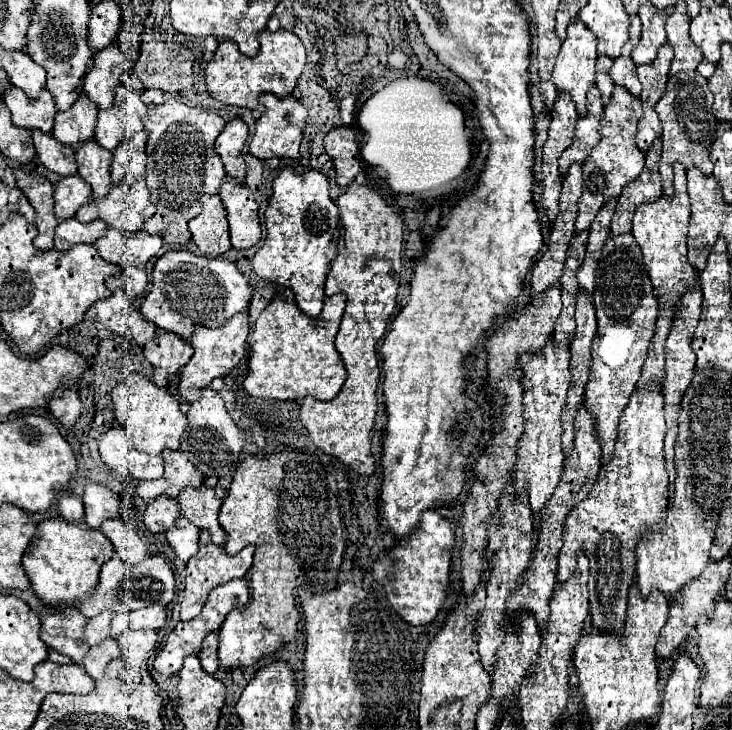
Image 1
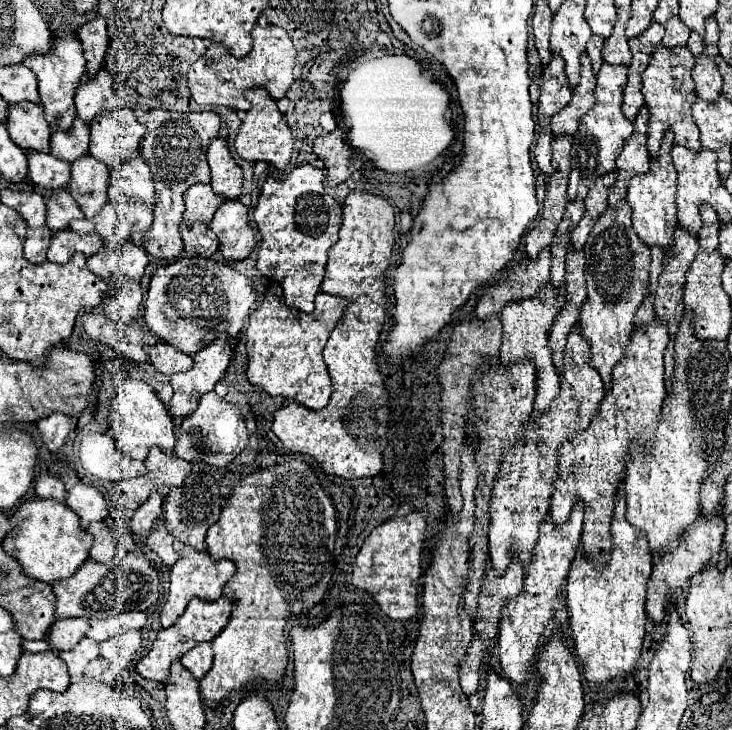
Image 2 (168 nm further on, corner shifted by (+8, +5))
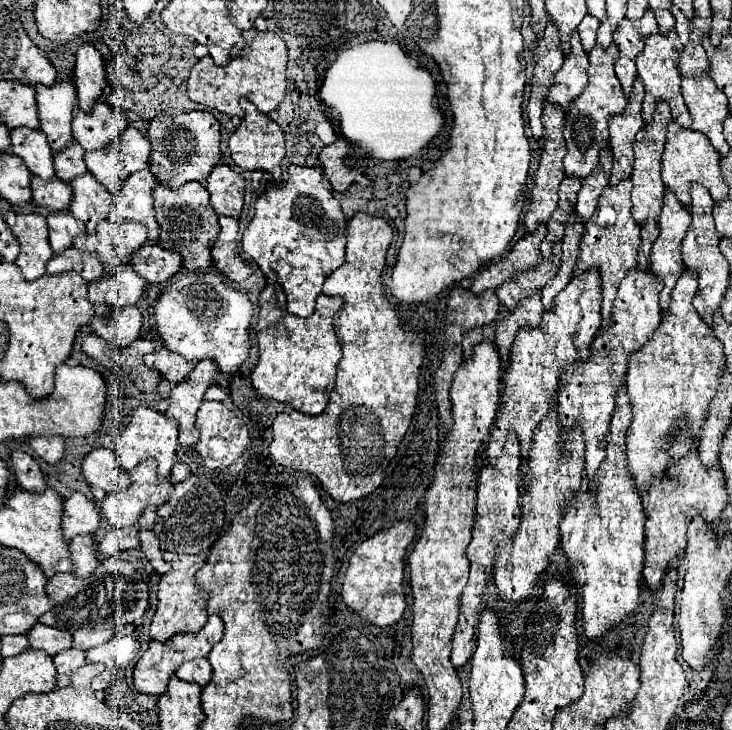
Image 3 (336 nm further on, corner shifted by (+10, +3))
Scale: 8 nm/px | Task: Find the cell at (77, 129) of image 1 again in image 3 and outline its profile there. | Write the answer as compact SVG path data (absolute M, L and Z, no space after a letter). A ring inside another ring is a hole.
M71 141L65 149L61 149L61 153L53 155L55 175L61 181L71 181L73 177L85 173L87 167L85 167L83 155L85 155L85 151L81 149L81 145L77 145L77 141Z

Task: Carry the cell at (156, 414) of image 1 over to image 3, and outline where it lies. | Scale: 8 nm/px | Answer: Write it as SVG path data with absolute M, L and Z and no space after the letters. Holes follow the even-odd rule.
M137 407L133 411L129 425L121 431L121 437L117 439L117 447L113 451L115 451L115 455L119 459L119 467L123 471L129 471L129 469L137 467L141 461L151 457L159 463L159 477L167 477L171 473L173 461L177 457L175 447L177 447L177 421L165 417L163 413L159 413L151 407Z

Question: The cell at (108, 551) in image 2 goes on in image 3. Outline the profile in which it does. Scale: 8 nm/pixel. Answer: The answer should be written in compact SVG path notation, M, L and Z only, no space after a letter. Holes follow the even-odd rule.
M77 535L75 539L71 539L69 549L71 549L73 563L75 563L75 575L89 577L99 565L97 545L93 541L93 535Z

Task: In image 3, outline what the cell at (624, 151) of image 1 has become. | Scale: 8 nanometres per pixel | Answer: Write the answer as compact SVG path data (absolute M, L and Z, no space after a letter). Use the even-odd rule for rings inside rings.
M595 45L589 51L589 69L587 69L589 85L569 105L569 113L565 115L565 143L567 143L567 155L563 159L565 177L577 179L589 177L589 173L593 173L599 165L601 149L609 147L609 117L613 117L613 113L623 113L627 105L627 97L623 95L621 85L615 77L615 61L617 61L617 45L611 45L609 49L601 49L601 45Z

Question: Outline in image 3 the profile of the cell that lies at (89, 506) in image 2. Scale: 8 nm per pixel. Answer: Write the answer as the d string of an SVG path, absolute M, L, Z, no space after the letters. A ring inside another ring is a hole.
M79 491L73 493L65 501L65 513L63 513L65 539L71 541L75 535L95 533L97 527L99 527L99 511L95 509L93 501L89 501Z

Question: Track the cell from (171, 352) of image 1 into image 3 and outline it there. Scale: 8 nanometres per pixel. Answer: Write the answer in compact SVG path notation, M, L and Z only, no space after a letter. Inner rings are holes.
M159 349L155 353L145 355L144 362L145 365L157 369L161 373L161 377L165 377L171 383L183 381L197 363L197 361L187 361L185 357L169 351L169 349Z

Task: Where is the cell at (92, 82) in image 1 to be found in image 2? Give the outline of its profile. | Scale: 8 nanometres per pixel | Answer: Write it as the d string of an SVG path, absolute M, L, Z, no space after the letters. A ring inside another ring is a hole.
M107 69L99 71L95 79L81 83L75 91L75 109L77 117L91 125L95 115L103 111L113 111L123 105L123 99L113 91L113 79Z

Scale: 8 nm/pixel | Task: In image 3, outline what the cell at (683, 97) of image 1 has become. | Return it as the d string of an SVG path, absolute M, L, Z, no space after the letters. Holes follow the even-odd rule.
M669 31L667 35L649 35L647 41L645 41L645 49L637 55L635 63L637 63L637 73L639 73L639 79L643 81L643 87L645 87L645 99L643 99L643 121L651 121L653 119L653 113L655 113L655 105L657 101L667 101L669 107L671 107L671 115L673 119L683 127L683 129L689 129L691 127L691 117L689 117L689 111L683 103L683 95L681 95L681 71L677 69L677 61L681 57L681 49L683 49L683 43L679 41L677 33L675 31Z

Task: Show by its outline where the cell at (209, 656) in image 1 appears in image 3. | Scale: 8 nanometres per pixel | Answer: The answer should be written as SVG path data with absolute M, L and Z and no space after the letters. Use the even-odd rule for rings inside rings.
M207 657L203 659L193 659L193 661L185 661L179 669L177 669L177 677L183 679L183 681L191 681L191 683L197 683L197 685L207 685L209 679L211 679L211 663L207 661Z

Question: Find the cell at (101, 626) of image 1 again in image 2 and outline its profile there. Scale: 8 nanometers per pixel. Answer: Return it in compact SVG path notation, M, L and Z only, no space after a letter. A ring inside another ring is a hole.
M77 617L77 619L57 619L49 631L47 631L47 643L51 651L67 651L79 643L79 639L85 637L89 631L89 619Z

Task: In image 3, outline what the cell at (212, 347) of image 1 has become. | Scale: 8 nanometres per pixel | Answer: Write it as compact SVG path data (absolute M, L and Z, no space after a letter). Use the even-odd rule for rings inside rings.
M201 359L195 369L191 371L185 381L177 383L169 395L169 409L167 417L177 419L179 423L179 443L189 449L197 443L199 433L195 429L195 415L199 405L205 399L205 391L217 383L221 371L217 369L215 361Z

